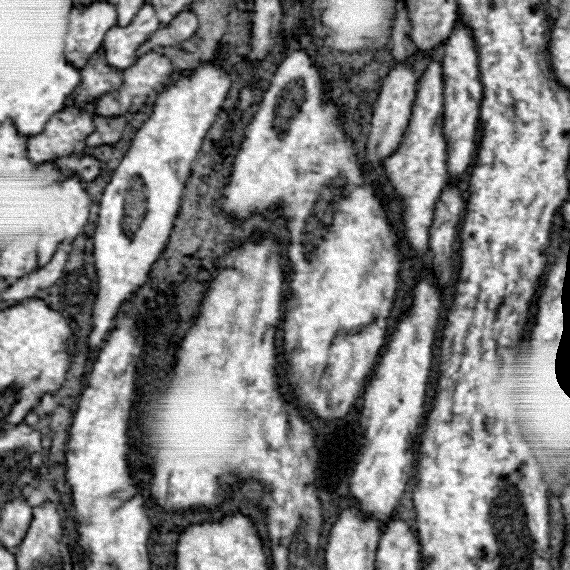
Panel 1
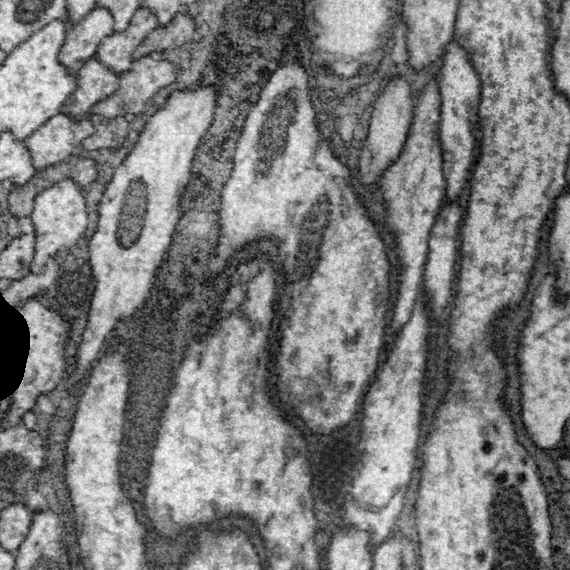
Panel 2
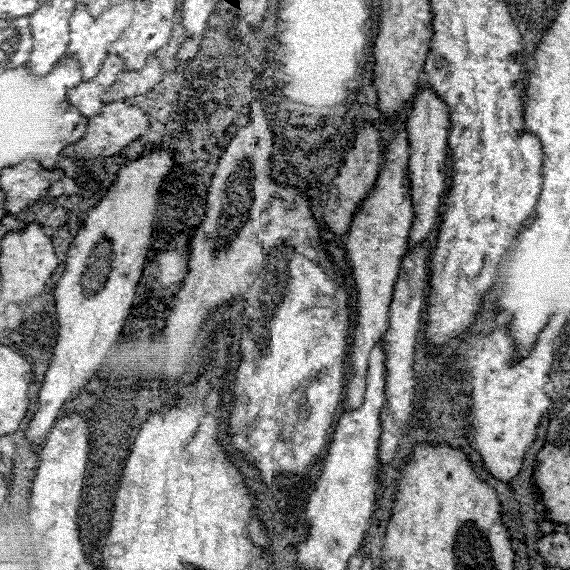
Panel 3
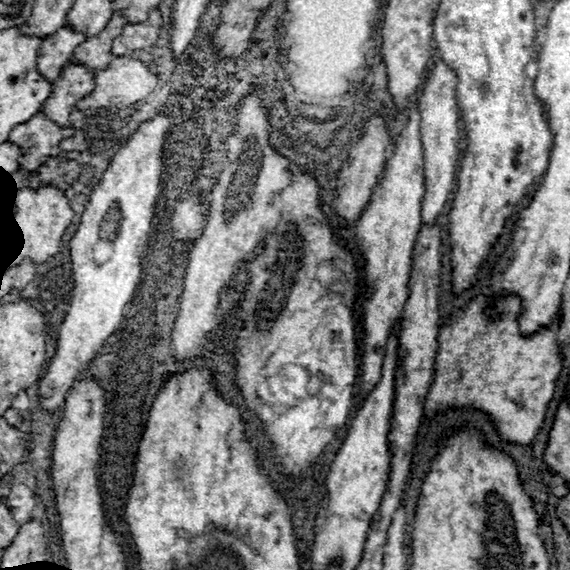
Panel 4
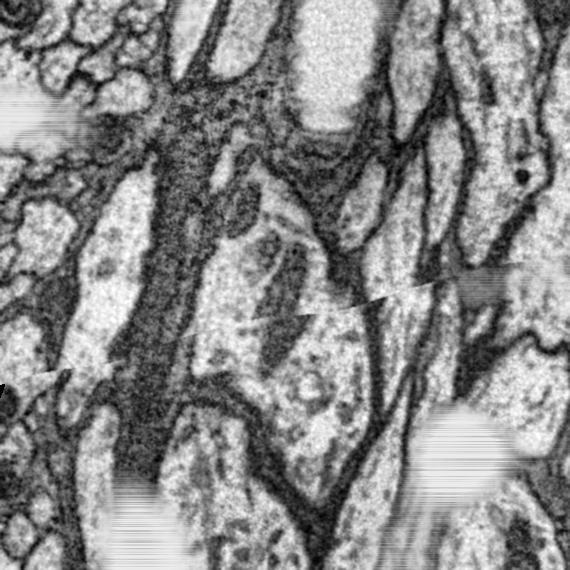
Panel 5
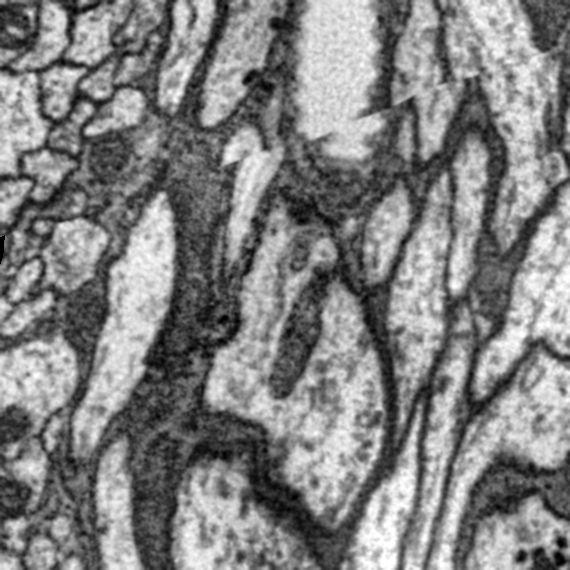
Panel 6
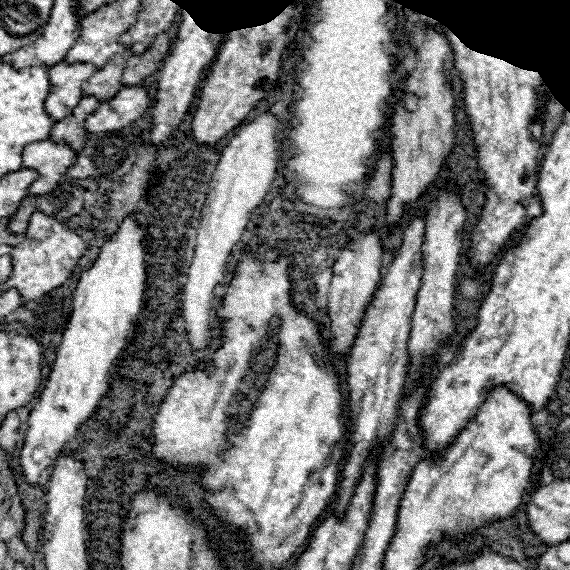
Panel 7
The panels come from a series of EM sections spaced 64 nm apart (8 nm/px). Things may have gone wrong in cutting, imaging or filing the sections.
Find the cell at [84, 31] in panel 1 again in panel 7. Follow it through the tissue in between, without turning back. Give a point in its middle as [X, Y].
[66, 81]

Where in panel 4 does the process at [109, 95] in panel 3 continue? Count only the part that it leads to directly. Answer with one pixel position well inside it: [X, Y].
[138, 36]

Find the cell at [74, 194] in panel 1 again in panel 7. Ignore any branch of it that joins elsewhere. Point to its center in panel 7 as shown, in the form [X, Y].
[51, 251]

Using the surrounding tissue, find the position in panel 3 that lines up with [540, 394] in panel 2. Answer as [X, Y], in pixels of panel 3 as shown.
[506, 424]

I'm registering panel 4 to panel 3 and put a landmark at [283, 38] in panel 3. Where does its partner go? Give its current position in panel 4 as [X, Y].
[293, 5]

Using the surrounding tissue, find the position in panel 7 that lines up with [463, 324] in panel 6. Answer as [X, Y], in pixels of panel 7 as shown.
[429, 353]

